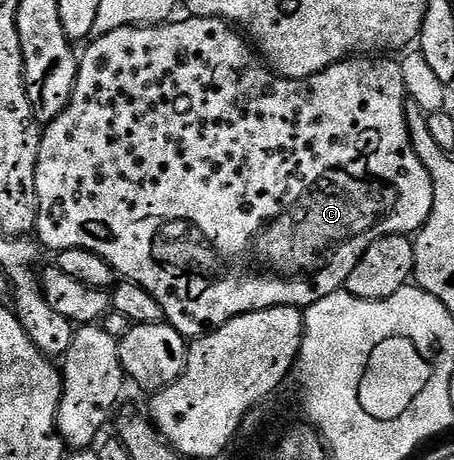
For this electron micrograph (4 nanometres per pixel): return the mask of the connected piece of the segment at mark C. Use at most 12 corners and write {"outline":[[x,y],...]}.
{"outline":[[119,27],[35,237],[186,339],[431,215],[401,67]]}

